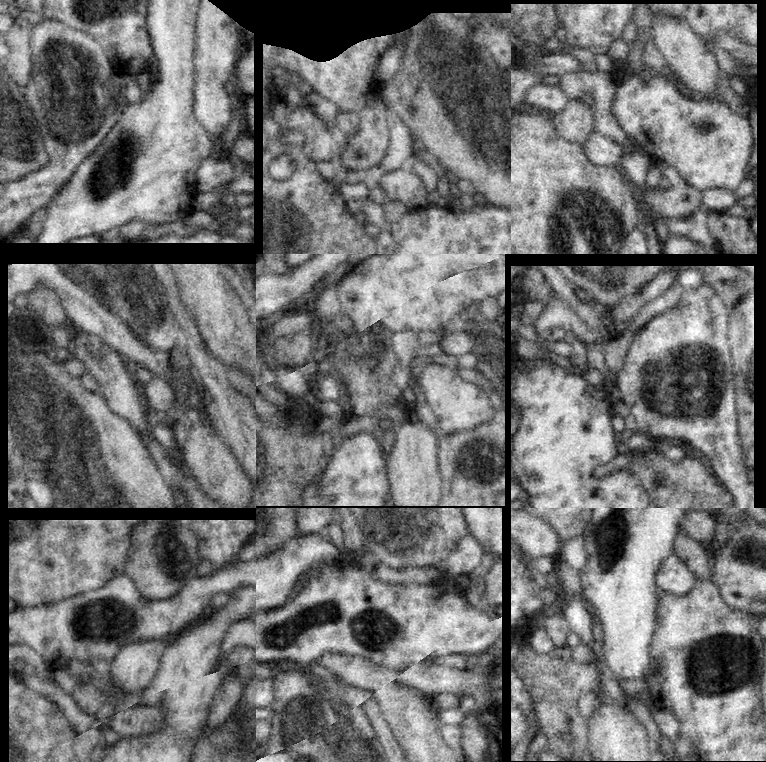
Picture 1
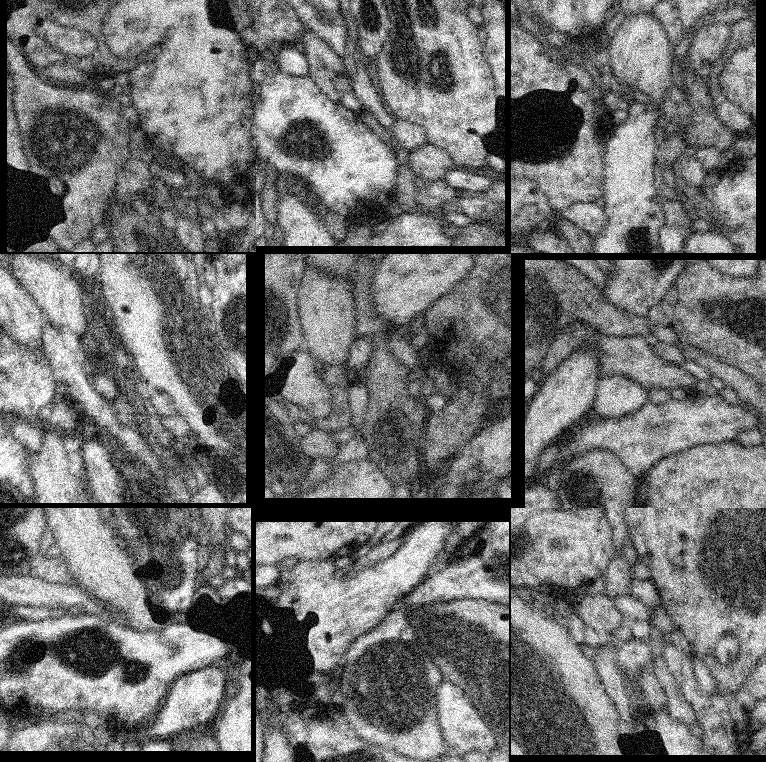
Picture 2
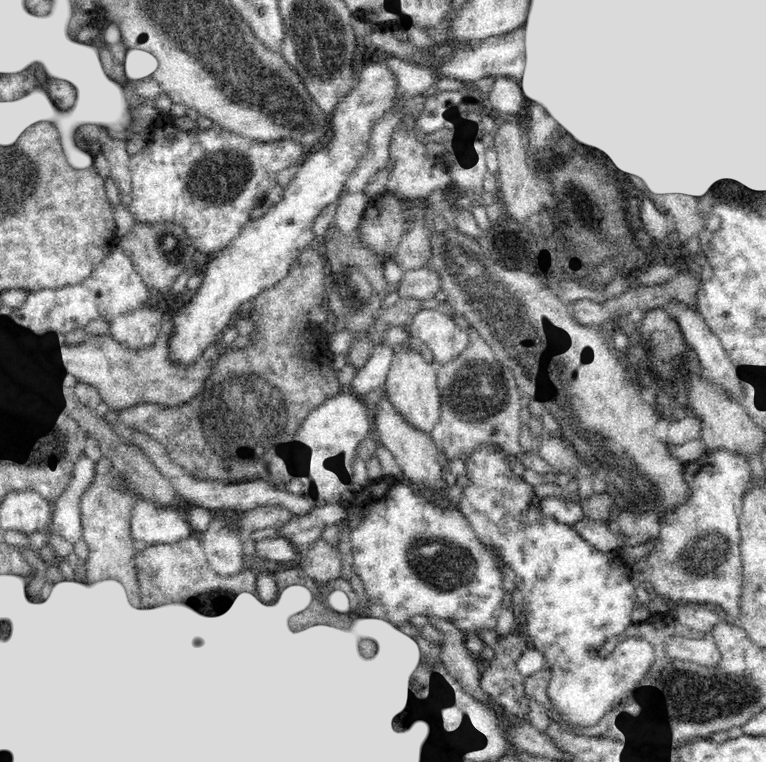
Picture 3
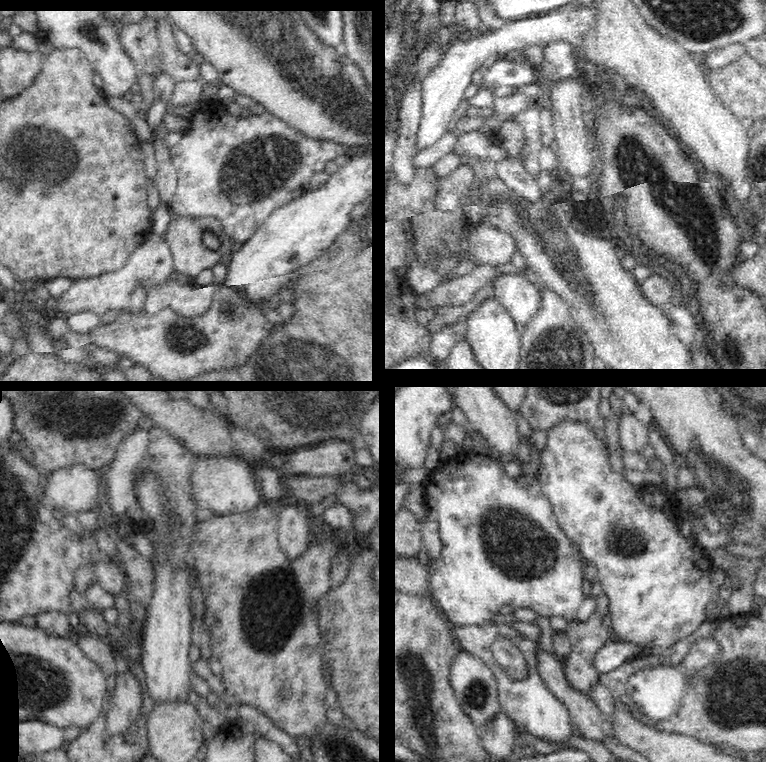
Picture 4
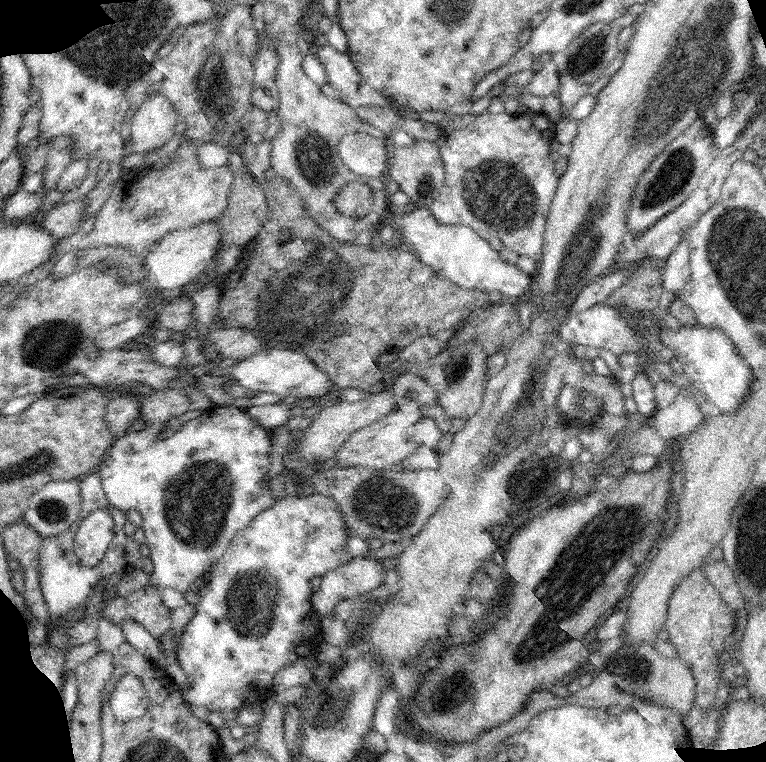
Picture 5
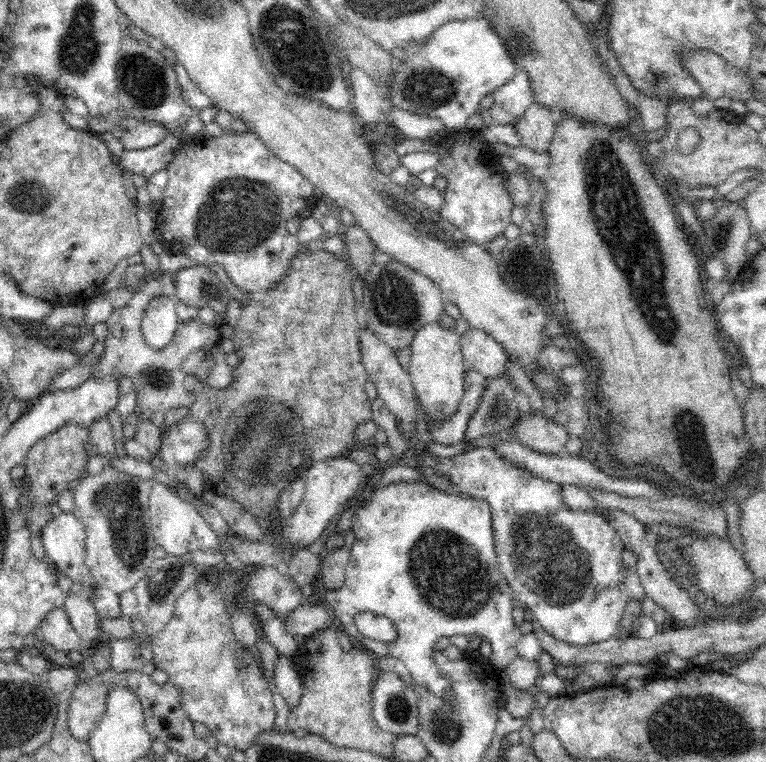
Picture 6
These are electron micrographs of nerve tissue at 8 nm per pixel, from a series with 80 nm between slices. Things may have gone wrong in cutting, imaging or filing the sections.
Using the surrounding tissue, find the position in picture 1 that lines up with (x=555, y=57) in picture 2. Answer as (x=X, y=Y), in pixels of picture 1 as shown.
(x=702, y=756)

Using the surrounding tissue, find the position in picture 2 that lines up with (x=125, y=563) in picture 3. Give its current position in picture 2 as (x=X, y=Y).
(x=619, y=194)

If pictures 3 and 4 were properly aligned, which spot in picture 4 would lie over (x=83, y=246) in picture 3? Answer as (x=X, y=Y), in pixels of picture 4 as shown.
(x=123, y=237)

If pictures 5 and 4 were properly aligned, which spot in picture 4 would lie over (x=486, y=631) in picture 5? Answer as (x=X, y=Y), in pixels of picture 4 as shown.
(x=684, y=303)

